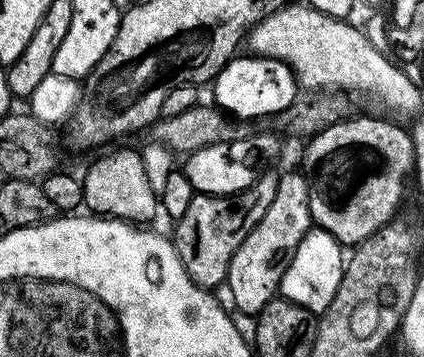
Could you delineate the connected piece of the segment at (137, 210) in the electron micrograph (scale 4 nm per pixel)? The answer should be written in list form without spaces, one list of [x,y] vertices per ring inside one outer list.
[[[125,147],[122,151],[109,151],[101,155],[81,179],[84,206],[98,217],[123,219],[126,223],[145,225],[148,219],[159,215],[159,195],[147,181],[147,169],[143,169],[140,150]]]

